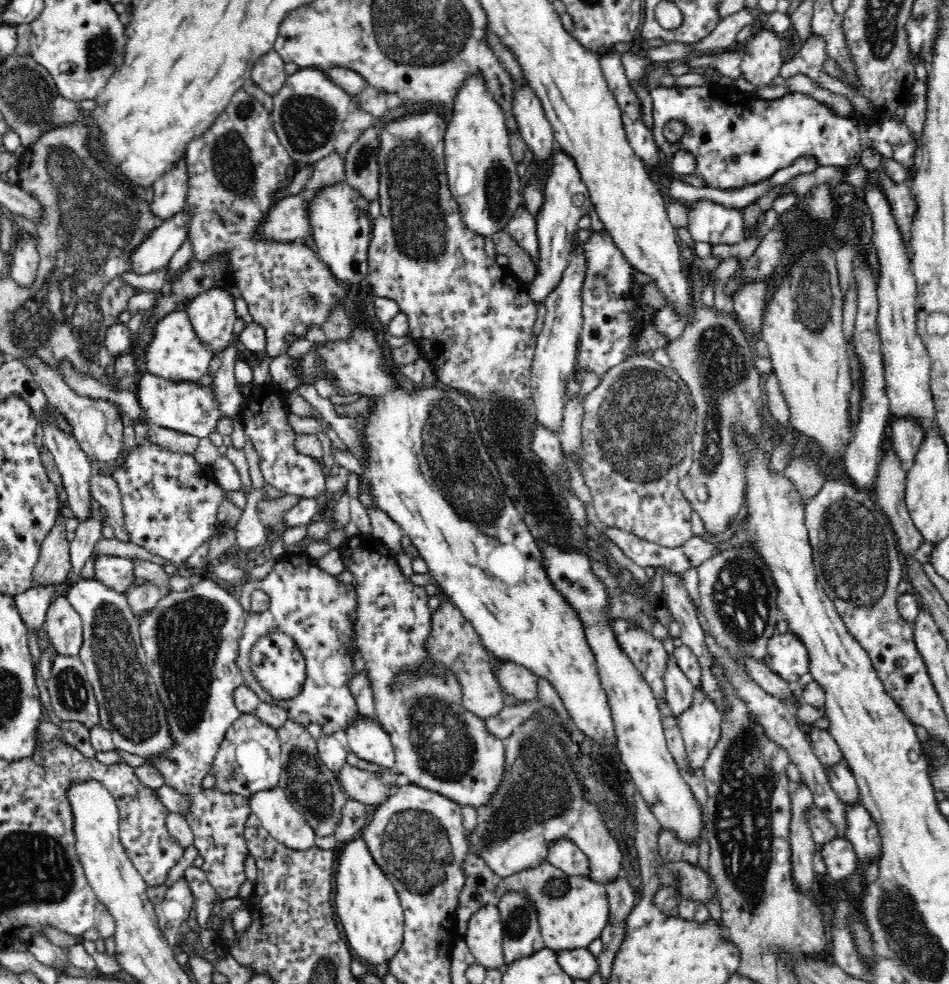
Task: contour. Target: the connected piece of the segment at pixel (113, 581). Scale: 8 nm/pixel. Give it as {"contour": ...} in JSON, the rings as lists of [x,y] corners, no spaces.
{"contour":[[[94,556],[94,572],[96,579],[111,590],[126,594],[135,581],[133,564],[130,558],[124,556]]]}

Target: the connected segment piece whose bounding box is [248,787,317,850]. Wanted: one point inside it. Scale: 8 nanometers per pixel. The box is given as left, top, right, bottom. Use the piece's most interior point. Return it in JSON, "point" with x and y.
{"point":[275,811]}

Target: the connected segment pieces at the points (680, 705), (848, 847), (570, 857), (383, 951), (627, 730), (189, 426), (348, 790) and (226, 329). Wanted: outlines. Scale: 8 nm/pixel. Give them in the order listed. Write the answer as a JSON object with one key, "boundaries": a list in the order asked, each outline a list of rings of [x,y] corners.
{"boundaries":[[[[673,655],[668,656],[662,680],[665,686],[664,698],[675,717],[685,708],[688,708],[689,703],[692,702],[696,686],[692,684],[686,673],[680,669]]],[[[836,837],[823,845],[821,856],[825,861],[827,873],[836,880],[851,876],[859,864],[856,849],[846,837]]],[[[562,838],[551,846],[548,854],[548,863],[568,876],[590,877],[590,860],[573,842]]],[[[362,834],[342,844],[336,861],[338,868],[334,869],[333,877],[338,892],[334,906],[355,958],[372,966],[388,963],[403,939],[403,908],[395,886],[375,862]]],[[[538,542],[538,546],[546,557],[552,583],[555,583],[556,589],[560,590],[582,620],[588,643],[595,655],[599,679],[610,705],[615,746],[635,782],[634,788],[663,830],[675,834],[682,845],[699,847],[700,842],[706,840],[703,807],[686,781],[687,775],[677,765],[668,748],[664,734],[664,717],[658,709],[659,701],[656,700],[654,691],[640,676],[632,662],[625,658],[613,638],[610,629],[612,619],[608,619],[604,613],[608,604],[606,589],[591,572],[591,561],[586,555],[546,546],[543,542]]],[[[142,369],[134,393],[143,410],[143,415],[156,426],[171,428],[201,439],[214,432],[216,424],[225,417],[214,389],[212,384],[202,386],[197,381],[163,378]]],[[[346,763],[336,775],[347,798],[365,806],[384,804],[391,793],[400,788],[398,772],[392,767],[383,766],[378,772],[367,772]]],[[[225,284],[209,288],[202,294],[196,295],[188,305],[187,313],[191,318],[196,333],[208,344],[208,350],[211,350],[214,356],[220,357],[221,350],[231,339],[232,332],[234,332],[233,325],[237,319],[234,296],[225,288]]]]}

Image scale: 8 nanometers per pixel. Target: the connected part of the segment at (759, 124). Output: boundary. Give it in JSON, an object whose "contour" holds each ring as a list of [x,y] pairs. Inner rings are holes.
{"contour":[[[719,84],[691,87],[658,86],[649,90],[652,98],[653,126],[652,137],[654,145],[659,148],[664,159],[671,160],[680,152],[691,154],[694,160],[693,174],[702,178],[708,188],[720,190],[740,190],[752,184],[768,181],[778,170],[787,168],[802,155],[814,155],[821,166],[854,167],[860,165],[860,154],[865,148],[872,148],[883,157],[896,160],[906,171],[908,185],[917,172],[916,150],[918,142],[910,131],[905,120],[879,118],[859,122],[855,118],[840,118],[835,116],[824,104],[820,104],[810,95],[801,92],[788,92],[780,99],[764,100],[754,95],[746,94],[737,88],[724,87]],[[670,122],[684,124],[684,134],[676,142],[668,142],[664,138],[663,130]]]}

